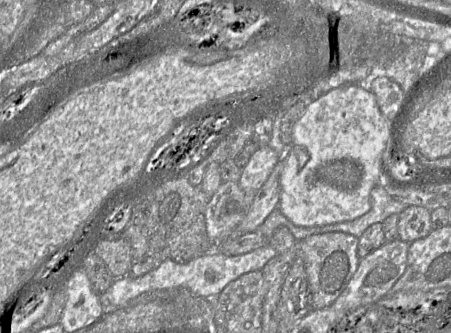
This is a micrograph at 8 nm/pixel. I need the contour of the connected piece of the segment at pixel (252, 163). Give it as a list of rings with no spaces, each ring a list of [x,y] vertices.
[[[260,146],[242,168],[238,181],[240,188],[244,192],[257,192],[266,182],[278,161],[279,155],[271,147]]]

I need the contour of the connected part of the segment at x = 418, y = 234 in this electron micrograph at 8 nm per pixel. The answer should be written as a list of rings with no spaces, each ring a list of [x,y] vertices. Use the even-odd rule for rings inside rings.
[[[408,206],[398,216],[399,240],[406,243],[426,237],[431,231],[431,211],[422,206]]]

